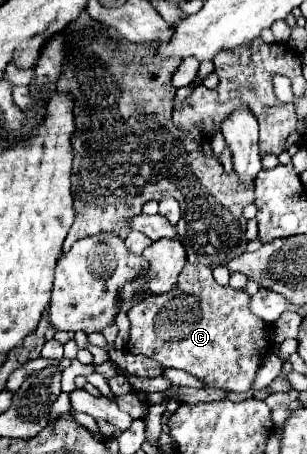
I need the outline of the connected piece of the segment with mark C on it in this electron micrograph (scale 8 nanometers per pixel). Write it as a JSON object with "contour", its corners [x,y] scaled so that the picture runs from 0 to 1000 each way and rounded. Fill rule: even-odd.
{"contour":[[[606,579],[560,641],[502,650],[417,685],[423,747],[410,773],[476,782],[534,808],[599,813],[678,852],[795,866],[879,778],[879,725],[814,685],[814,650],[717,632],[684,588]]]}

